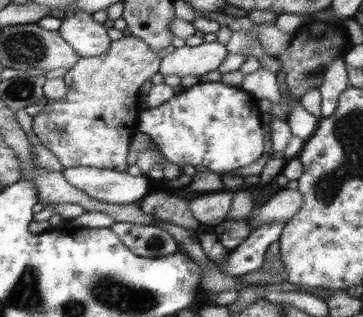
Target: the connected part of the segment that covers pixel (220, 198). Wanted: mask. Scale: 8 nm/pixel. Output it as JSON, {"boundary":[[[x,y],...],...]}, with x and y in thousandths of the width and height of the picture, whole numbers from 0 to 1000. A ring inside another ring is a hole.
{"boundary":[[[645,603],[573,606],[521,637],[532,685],[551,710],[595,716],[620,700],[634,656],[642,650]]]}

